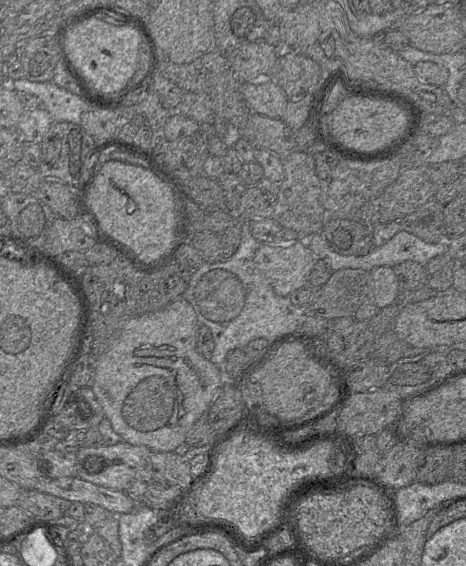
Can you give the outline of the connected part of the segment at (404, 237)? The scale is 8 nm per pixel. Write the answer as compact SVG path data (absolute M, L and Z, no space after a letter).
M404 230L399 231L384 245L374 247L368 254L364 256L345 256L334 252L324 239L321 232L315 233L307 238L307 245L316 259L323 259L326 261L332 271L337 271L342 268L354 268L371 271L374 268L380 266L395 267L405 261L414 261L422 265L426 265L432 258L447 253L446 241L428 243Z

